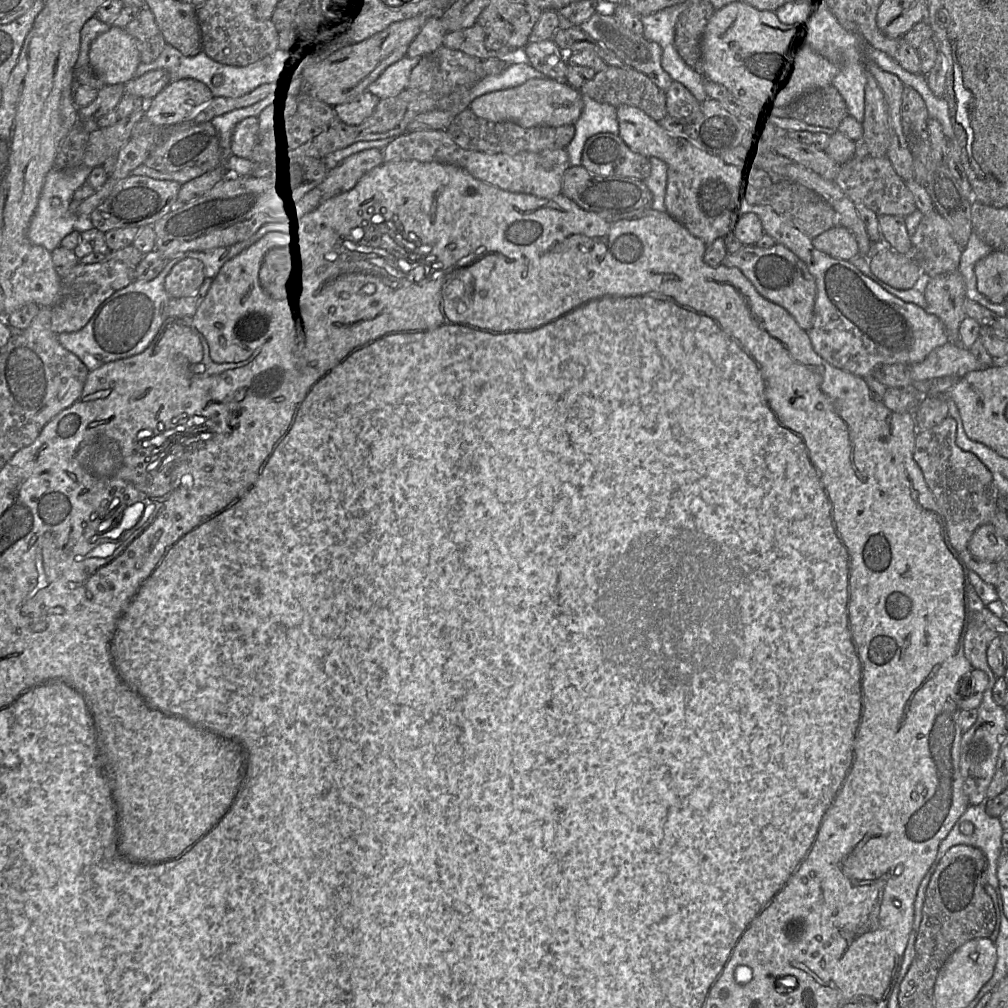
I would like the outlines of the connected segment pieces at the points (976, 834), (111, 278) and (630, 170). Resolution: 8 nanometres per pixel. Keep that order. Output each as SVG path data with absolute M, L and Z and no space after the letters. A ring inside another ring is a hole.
M979 804L977 806L969 806L968 809L963 813L963 815L959 818L959 820L957 821L957 823L954 825L954 827L952 828L952 830L949 832L949 834L947 835L947 837L941 842L940 846L939 846L939 850L938 850L938 853L937 853L937 856L936 856L936 860L935 862L939 862L939 860L946 854L946 852L953 846L955 845L971 845L973 847L976 847L976 848L979 848L986 856L987 858L987 861L988 861L988 870L987 870L987 883L993 887L993 889L996 891L998 891L1000 893L1000 887L999 887L999 880L998 880L998 876L997 876L997 867L998 867L998 861L999 861L999 858L1002 854L1002 844L1001 844L1001 840L1002 840L1002 836L1003 836L1003 833L1004 833L1004 830L1003 830L1003 827L1001 825L1001 822L1000 822L1000 819L998 817L991 817L989 816L987 813L986 813L986 810L985 810L985 806L984 804ZM958 822L970 822L973 827L974 827L974 830L973 830L973 833L970 834L970 835L964 835L964 833L961 833L960 830L959 830L959 823Z
M108 259L95 264L77 264L66 276L61 277L60 299L51 307L51 329L56 334L82 329L104 301L134 280L135 266L120 260Z
M608 132L586 140L581 165L602 177L630 177L643 181L650 174L649 158L633 152L618 134Z

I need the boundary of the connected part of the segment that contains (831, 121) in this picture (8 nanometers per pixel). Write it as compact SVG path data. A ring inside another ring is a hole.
M833 84L803 91L786 108L791 118L832 129L849 116L845 101Z

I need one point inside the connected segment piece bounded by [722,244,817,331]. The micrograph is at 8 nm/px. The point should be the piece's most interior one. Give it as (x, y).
(780, 276)

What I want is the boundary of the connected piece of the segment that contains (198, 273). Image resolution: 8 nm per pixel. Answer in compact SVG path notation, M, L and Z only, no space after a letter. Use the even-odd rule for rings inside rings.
M185 257L179 260L166 276L165 291L172 298L193 296L205 278L203 263L194 257Z

